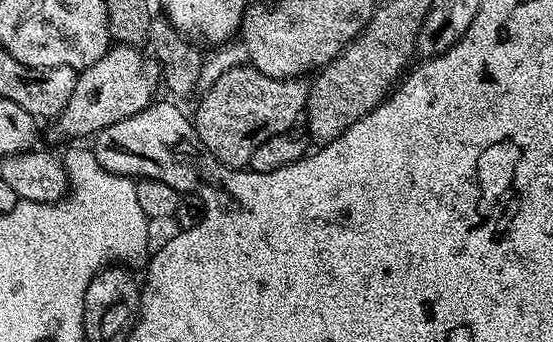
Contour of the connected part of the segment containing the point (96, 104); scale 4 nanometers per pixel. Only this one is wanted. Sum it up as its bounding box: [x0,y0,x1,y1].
[57,44,161,140]

